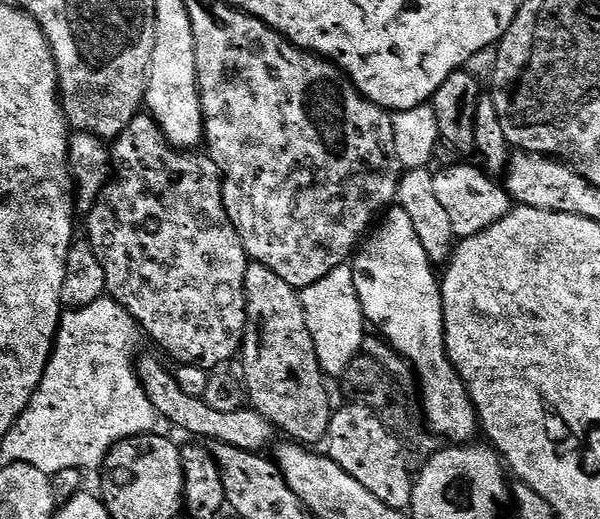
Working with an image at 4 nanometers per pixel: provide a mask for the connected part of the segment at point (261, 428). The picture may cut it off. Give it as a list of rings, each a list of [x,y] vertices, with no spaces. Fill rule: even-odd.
[[[142,356],[136,362],[137,378],[141,380],[143,391],[147,399],[151,399],[151,407],[157,413],[162,422],[170,421],[177,429],[190,433],[190,438],[204,439],[206,442],[227,443],[231,447],[239,447],[243,451],[261,453],[268,450],[274,444],[275,430],[273,424],[252,407],[246,407],[239,411],[214,411],[207,407],[207,403],[200,397],[192,397],[183,386],[177,382],[177,377],[160,361],[162,358]]]

